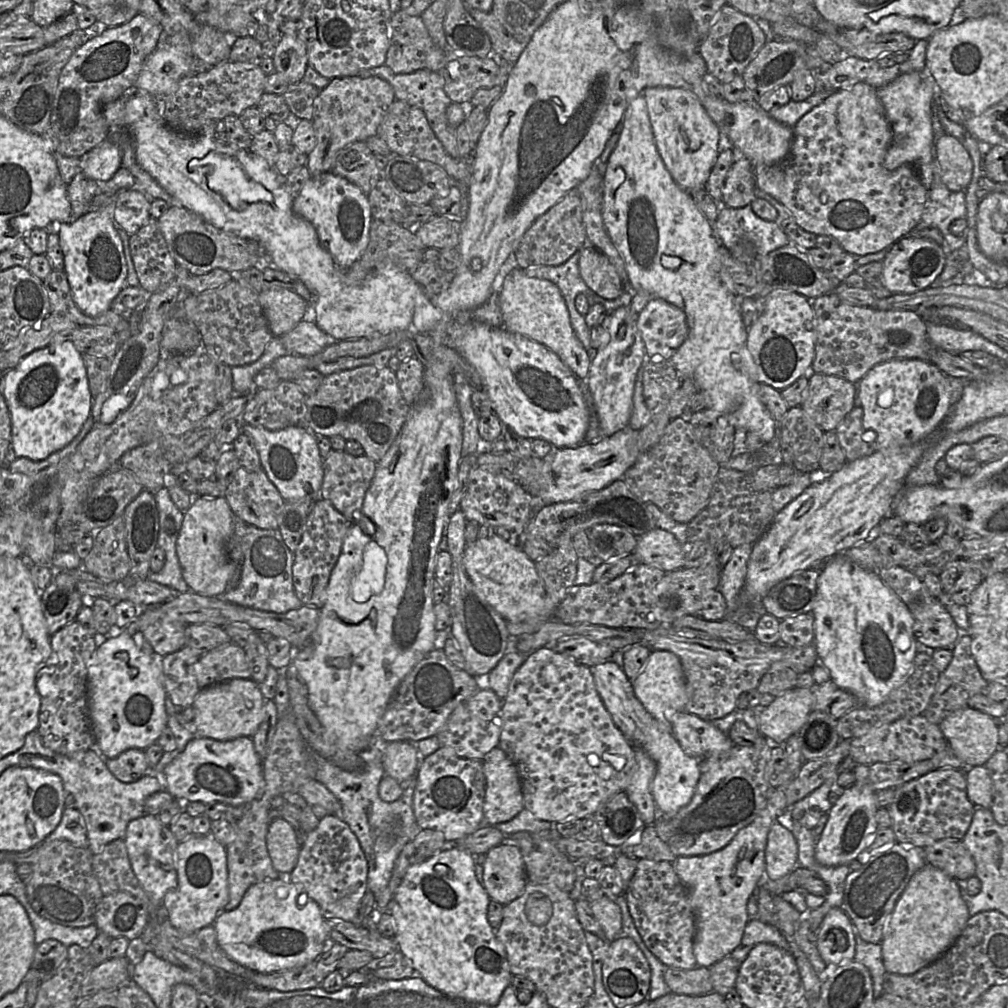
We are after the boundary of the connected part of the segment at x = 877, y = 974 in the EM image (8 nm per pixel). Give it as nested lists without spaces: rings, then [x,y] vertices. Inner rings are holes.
[[[855,927],[854,935],[856,941],[854,960],[863,964],[869,970],[872,977],[874,999],[879,998],[883,993],[883,983],[886,975],[881,944],[864,941]]]

